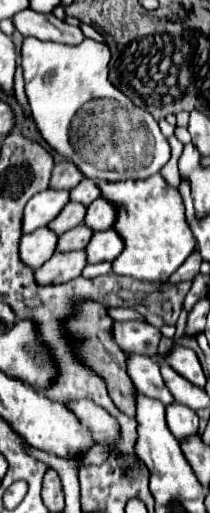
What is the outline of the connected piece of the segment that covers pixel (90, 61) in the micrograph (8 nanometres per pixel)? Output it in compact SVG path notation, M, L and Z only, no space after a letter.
M25 38L21 46L21 68L25 78L25 94L31 106L31 116L45 142L55 152L71 160L85 178L109 180L109 182L129 178L145 180L163 168L163 164L171 156L171 148L167 138L161 134L157 120L143 108L137 108L121 90L117 90L109 82L107 64L109 64L107 44L91 38L85 38L81 44L75 46Z

